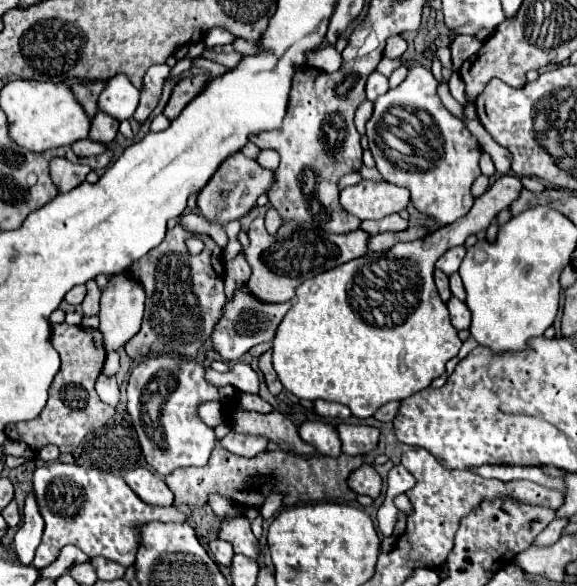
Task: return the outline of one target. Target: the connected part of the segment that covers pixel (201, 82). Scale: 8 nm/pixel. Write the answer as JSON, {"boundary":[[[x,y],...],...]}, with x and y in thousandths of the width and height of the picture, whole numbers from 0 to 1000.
{"boundary":[[[341,128],[341,131],[321,131],[321,135],[314,135],[314,138],[300,148],[296,169],[293,169],[293,176],[289,176],[289,183],[286,183],[282,193],[286,193],[293,203],[310,200],[310,193],[321,186],[321,179],[324,179],[328,172],[334,172],[334,166],[341,166],[341,162],[355,152],[359,142],[362,142],[362,131],[359,131],[359,128]]]}

